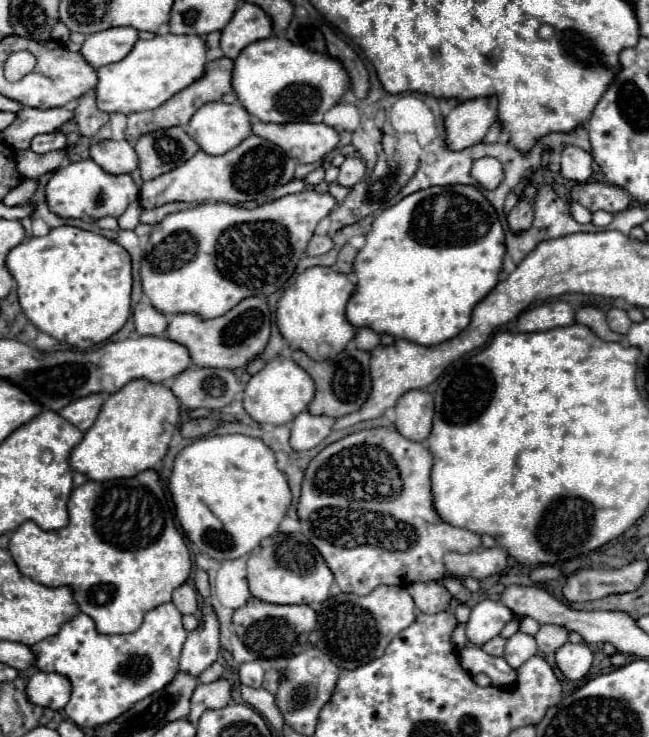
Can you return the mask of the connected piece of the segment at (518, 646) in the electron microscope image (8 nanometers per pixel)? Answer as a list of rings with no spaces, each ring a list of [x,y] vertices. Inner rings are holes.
[[[514,633],[508,641],[506,641],[506,647],[504,647],[504,659],[508,661],[510,667],[518,669],[528,657],[536,655],[538,653],[538,647],[536,647],[536,641],[534,637],[526,635],[526,633]]]

